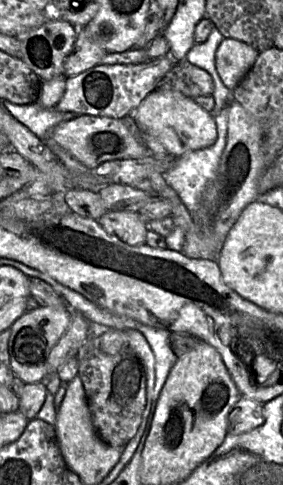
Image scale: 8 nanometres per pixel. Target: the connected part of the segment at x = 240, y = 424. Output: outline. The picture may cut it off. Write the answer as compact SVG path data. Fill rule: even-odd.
M240 396L228 415L227 434L239 435L259 427L264 421L263 404Z

